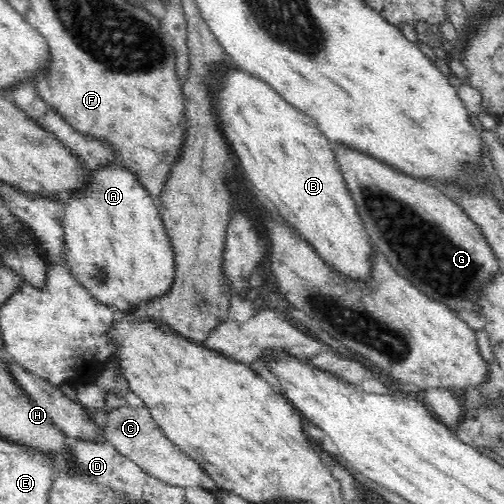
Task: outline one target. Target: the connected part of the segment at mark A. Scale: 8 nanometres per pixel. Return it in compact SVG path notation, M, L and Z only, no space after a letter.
M113 163L111 169L96 169L89 174L87 185L85 189L79 193L70 195L65 200L66 208L64 208L64 218L62 220L62 227L64 227L64 251L66 251L66 263L70 267L70 273L74 275L74 279L78 280L78 283L82 284L90 295L98 299L98 302L108 305L110 308L118 308L123 313L129 313L132 309L138 310L142 306L142 302L146 300L156 298L158 295L165 295L173 285L175 277L175 256L170 239L166 229L164 228L163 218L160 215L159 208L154 206L154 202L150 193L146 191L146 187L140 183L138 175L128 171L126 167Z

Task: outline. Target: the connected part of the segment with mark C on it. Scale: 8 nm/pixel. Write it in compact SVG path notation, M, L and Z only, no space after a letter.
M124 405L112 409L107 415L108 420L103 427L103 438L116 450L133 460L146 474L157 478L175 487L200 487L202 486L202 476L205 473L203 468L190 458L185 452L182 452L175 443L168 440L164 431L154 422L149 408L132 408L130 405Z

